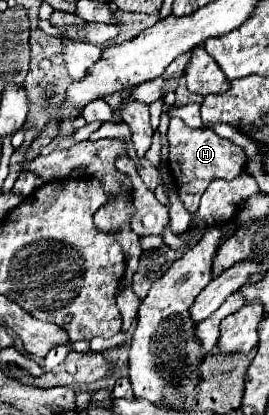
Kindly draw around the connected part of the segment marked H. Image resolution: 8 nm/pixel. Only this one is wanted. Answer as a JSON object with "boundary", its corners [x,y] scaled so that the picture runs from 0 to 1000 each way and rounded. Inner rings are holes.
{"boundary":[[[636,284],[621,337],[628,337],[628,419],[658,448],[665,477],[703,516],[732,511],[740,477],[784,434],[799,434],[799,429],[866,434],[874,424],[888,424],[903,414],[911,390],[918,390],[911,361],[896,352],[866,347],[859,337],[814,333],[792,313],[717,313],[717,308],[688,304],[688,294],[673,284]]]}

